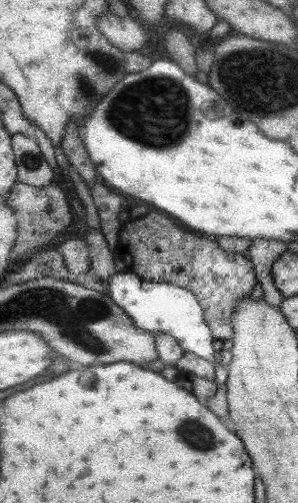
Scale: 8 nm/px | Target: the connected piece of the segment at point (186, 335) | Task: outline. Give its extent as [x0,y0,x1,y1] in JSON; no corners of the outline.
[106,270,228,385]

